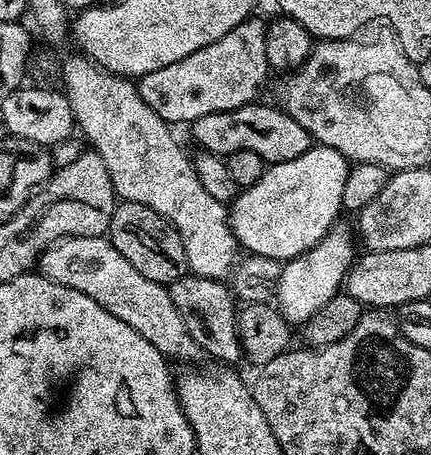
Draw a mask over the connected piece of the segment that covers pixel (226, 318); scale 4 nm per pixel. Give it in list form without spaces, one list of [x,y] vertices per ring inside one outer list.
[[[189,275],[180,277],[174,284],[167,286],[170,299],[174,299],[174,307],[178,307],[178,315],[182,315],[184,326],[194,343],[200,345],[205,354],[213,357],[216,363],[236,363],[241,360],[240,336],[236,326],[238,305],[232,302],[232,293],[224,286],[223,280],[215,281],[205,277]]]

